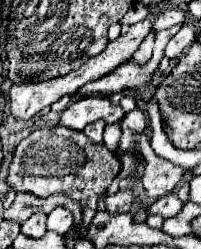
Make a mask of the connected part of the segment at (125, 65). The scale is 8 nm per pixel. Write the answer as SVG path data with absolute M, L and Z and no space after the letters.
M176 28L162 30L156 34L156 44L154 44L154 54L146 64L138 64L132 58L122 62L114 72L108 72L106 76L84 84L78 92L118 92L126 88L136 88L144 86L150 82L152 74L158 70L160 60L164 58L164 48L170 42L170 38L176 34Z

